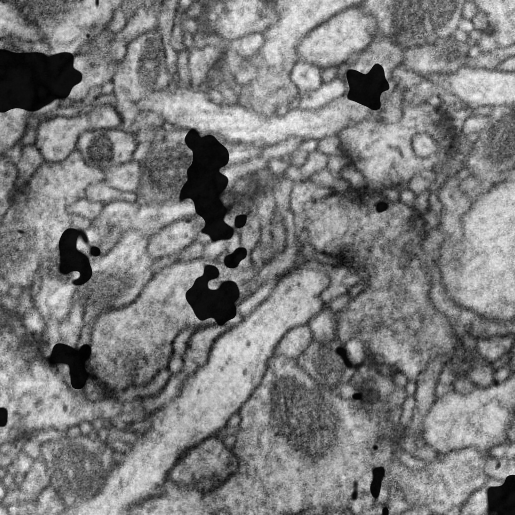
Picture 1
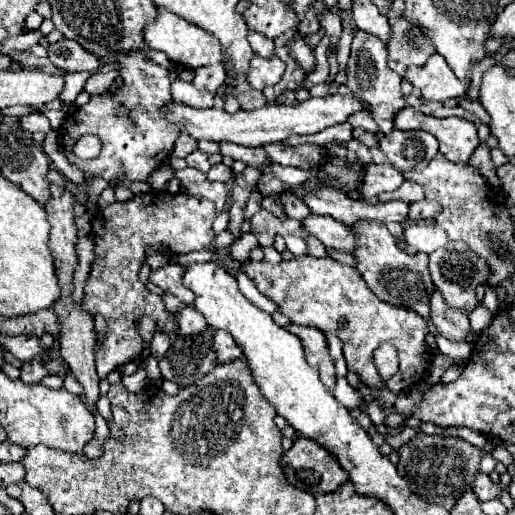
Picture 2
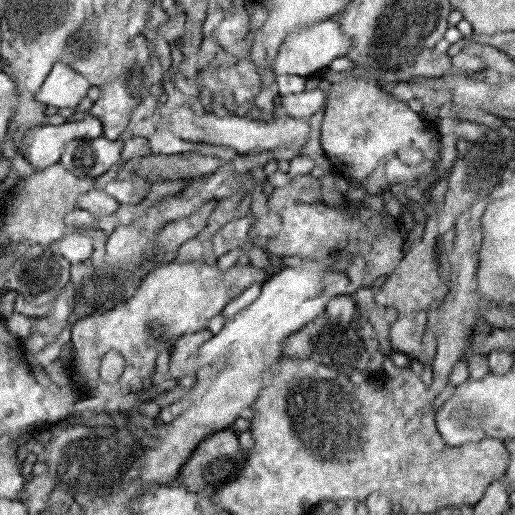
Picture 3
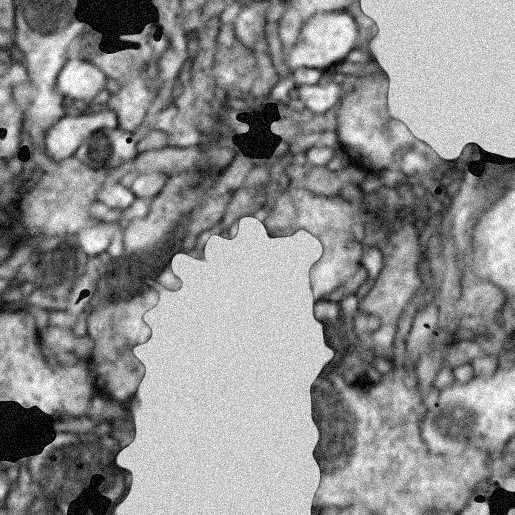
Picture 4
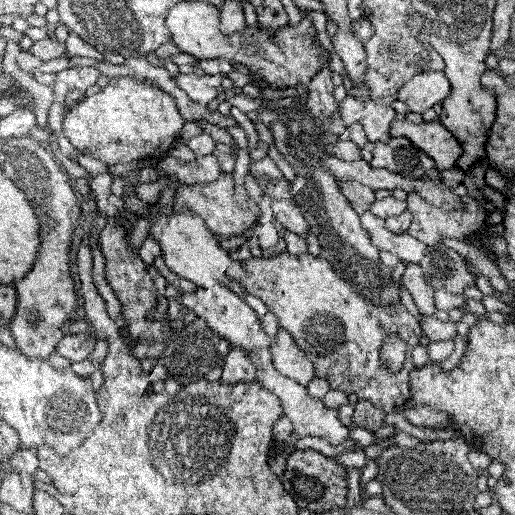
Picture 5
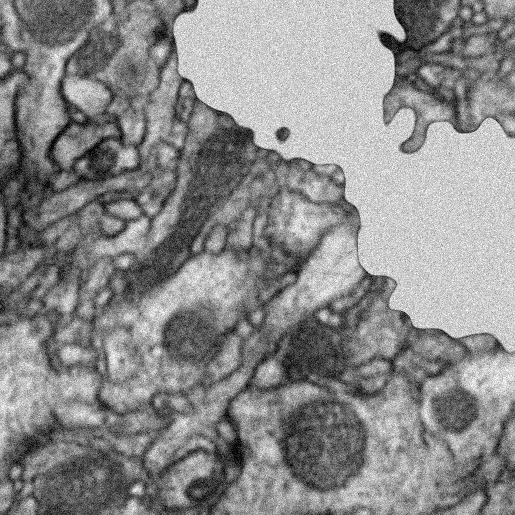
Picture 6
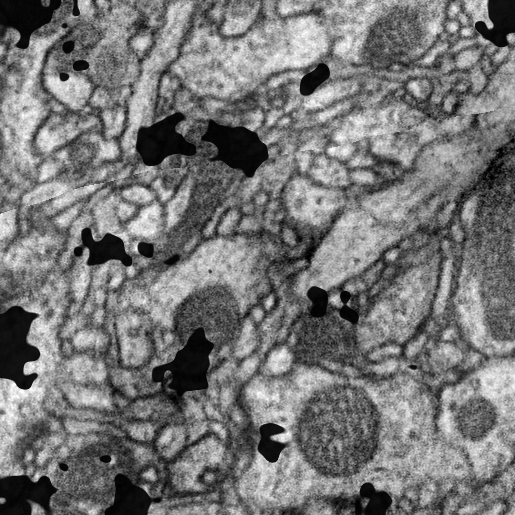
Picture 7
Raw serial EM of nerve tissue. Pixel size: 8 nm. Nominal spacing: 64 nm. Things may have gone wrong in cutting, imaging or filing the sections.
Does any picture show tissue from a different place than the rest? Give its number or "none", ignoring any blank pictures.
none

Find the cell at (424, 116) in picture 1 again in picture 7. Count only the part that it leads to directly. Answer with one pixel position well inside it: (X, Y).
(385, 123)

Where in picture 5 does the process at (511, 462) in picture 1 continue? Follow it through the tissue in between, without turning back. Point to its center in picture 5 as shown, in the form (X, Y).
(16, 488)

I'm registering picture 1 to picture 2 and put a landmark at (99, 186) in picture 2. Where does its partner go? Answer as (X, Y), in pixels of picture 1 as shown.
(415, 186)

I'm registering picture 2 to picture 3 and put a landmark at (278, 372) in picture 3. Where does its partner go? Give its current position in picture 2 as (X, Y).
(252, 380)

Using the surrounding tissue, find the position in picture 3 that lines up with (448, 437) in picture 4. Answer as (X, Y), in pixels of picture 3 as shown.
(464, 429)

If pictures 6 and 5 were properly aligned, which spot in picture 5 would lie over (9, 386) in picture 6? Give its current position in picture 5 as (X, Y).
(500, 385)

